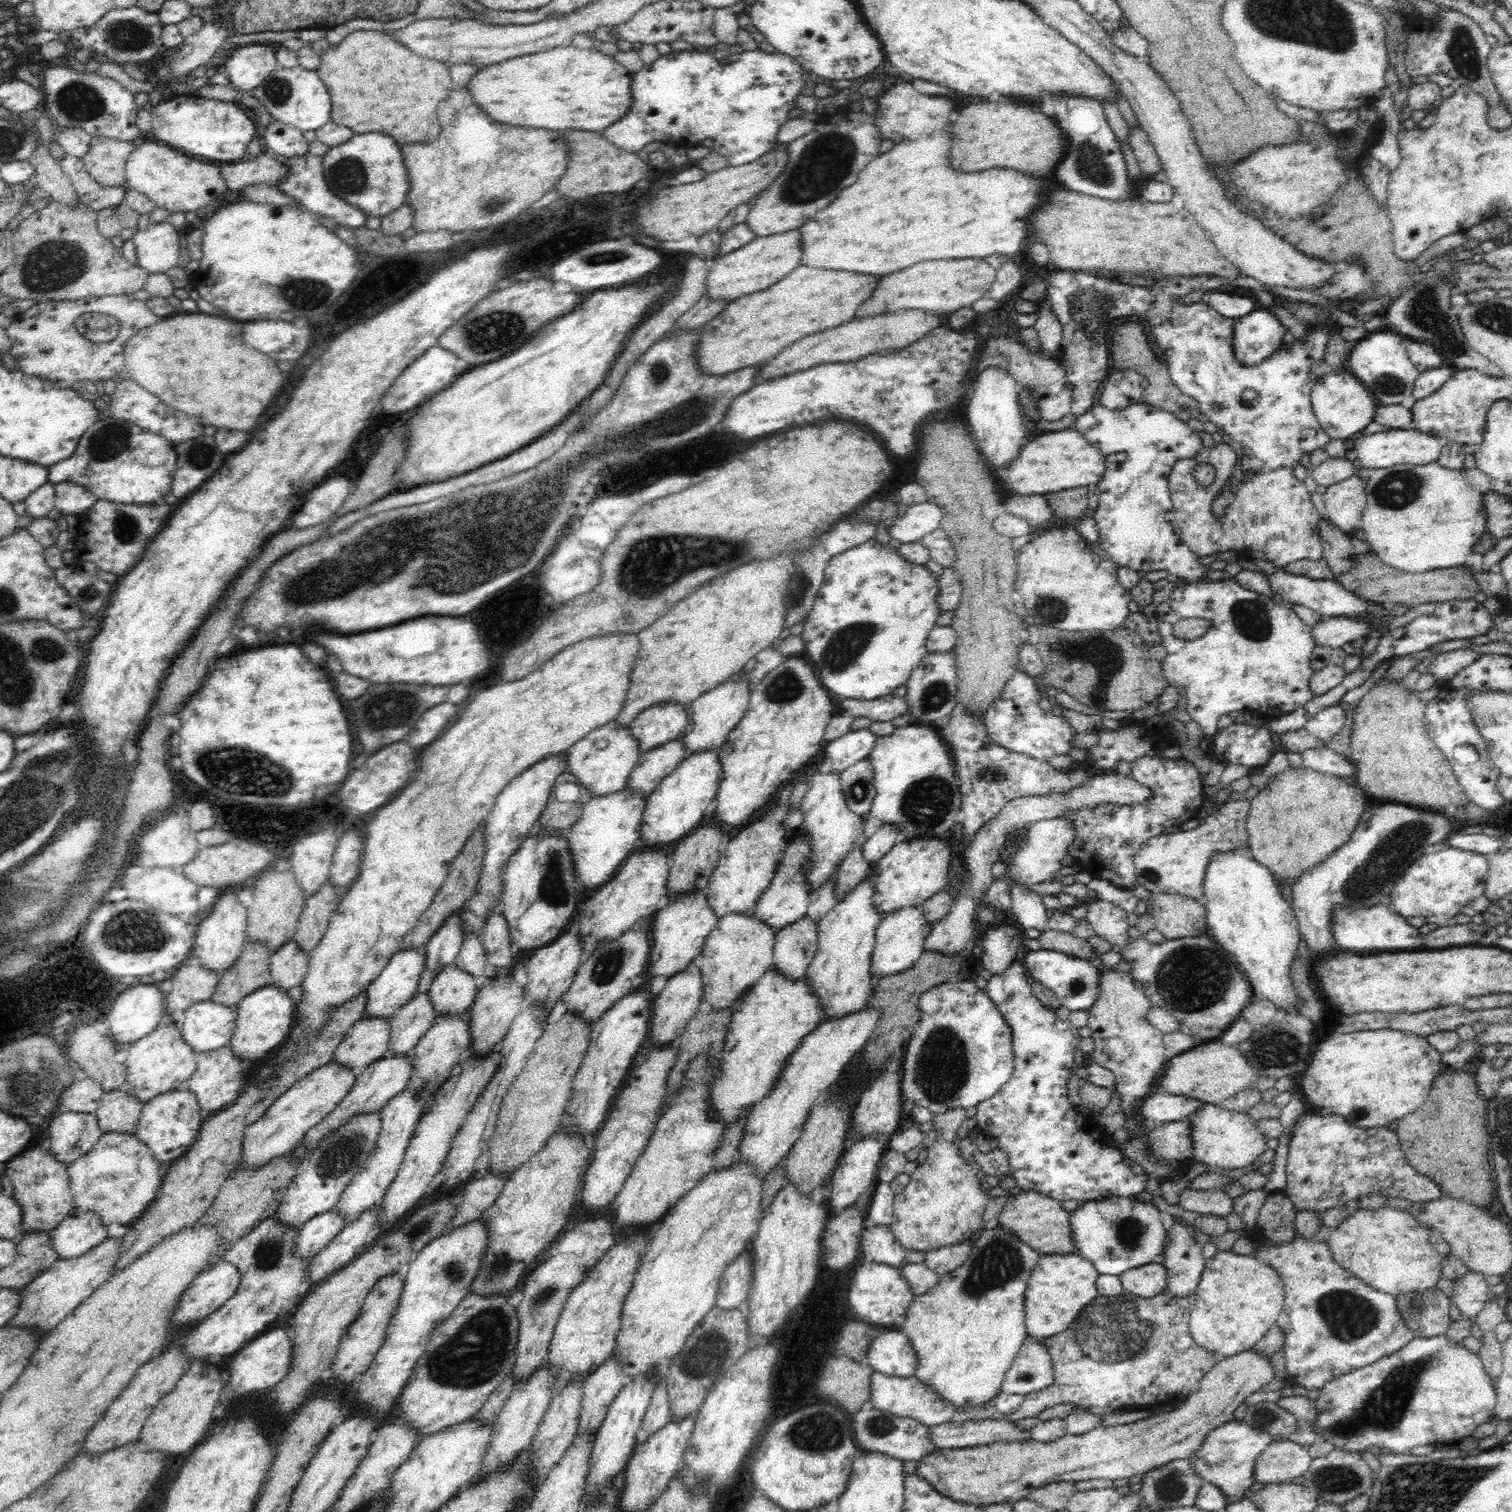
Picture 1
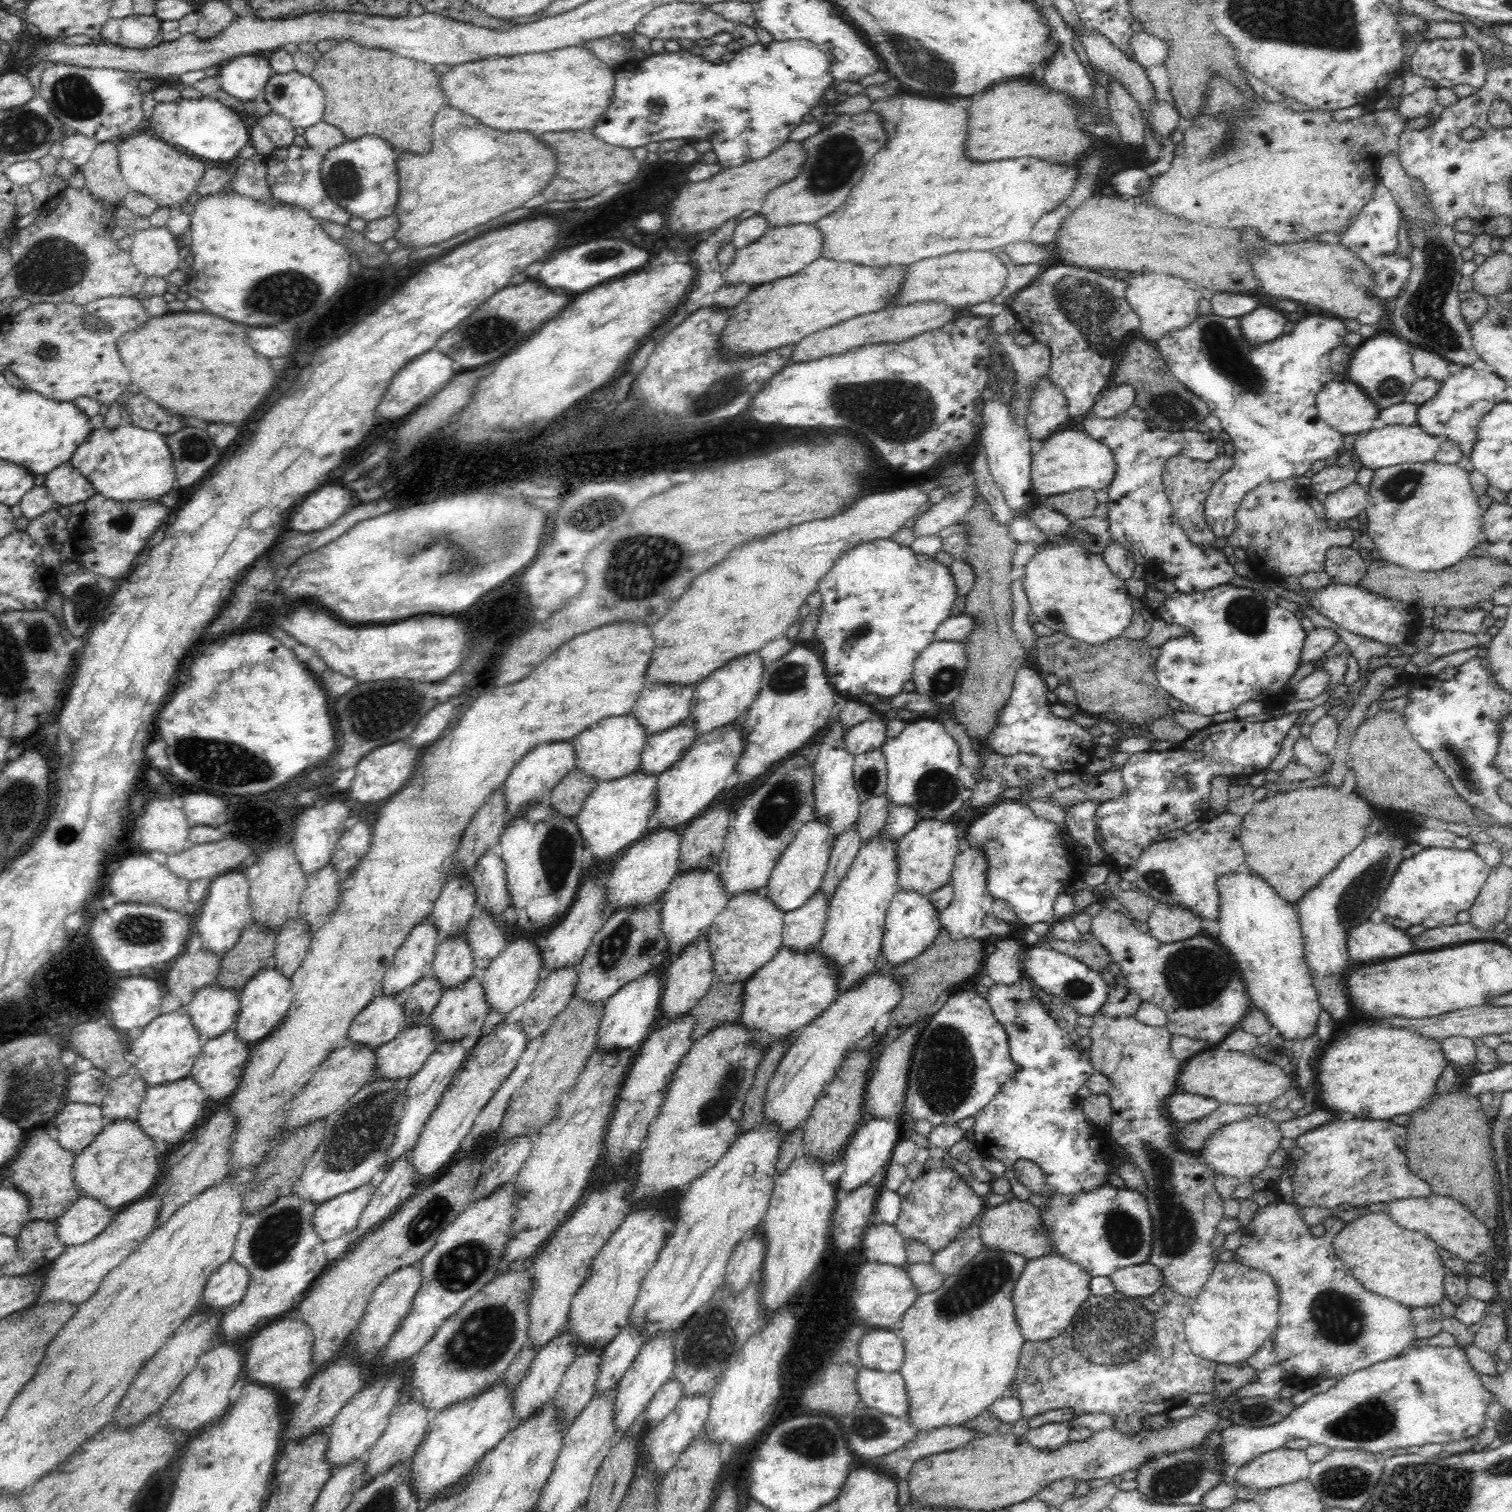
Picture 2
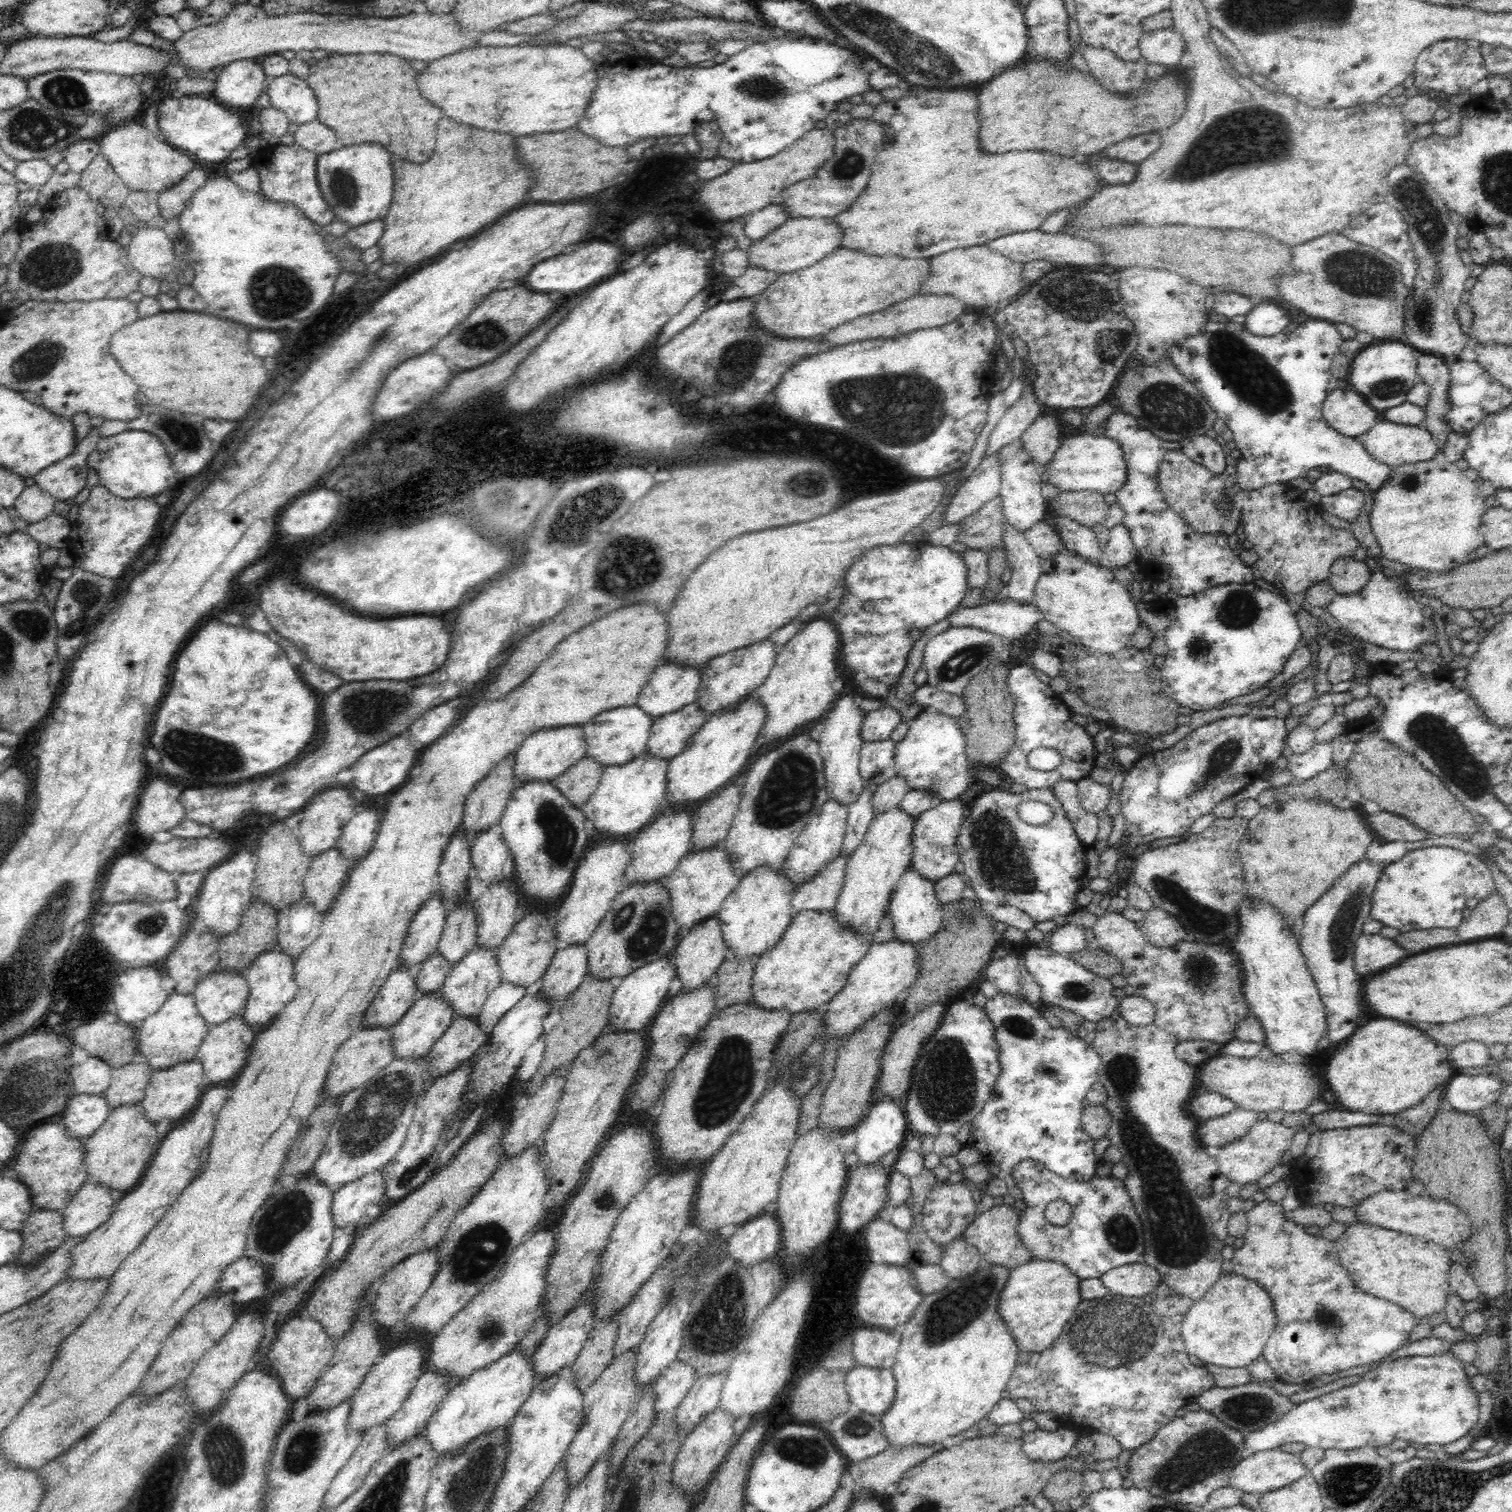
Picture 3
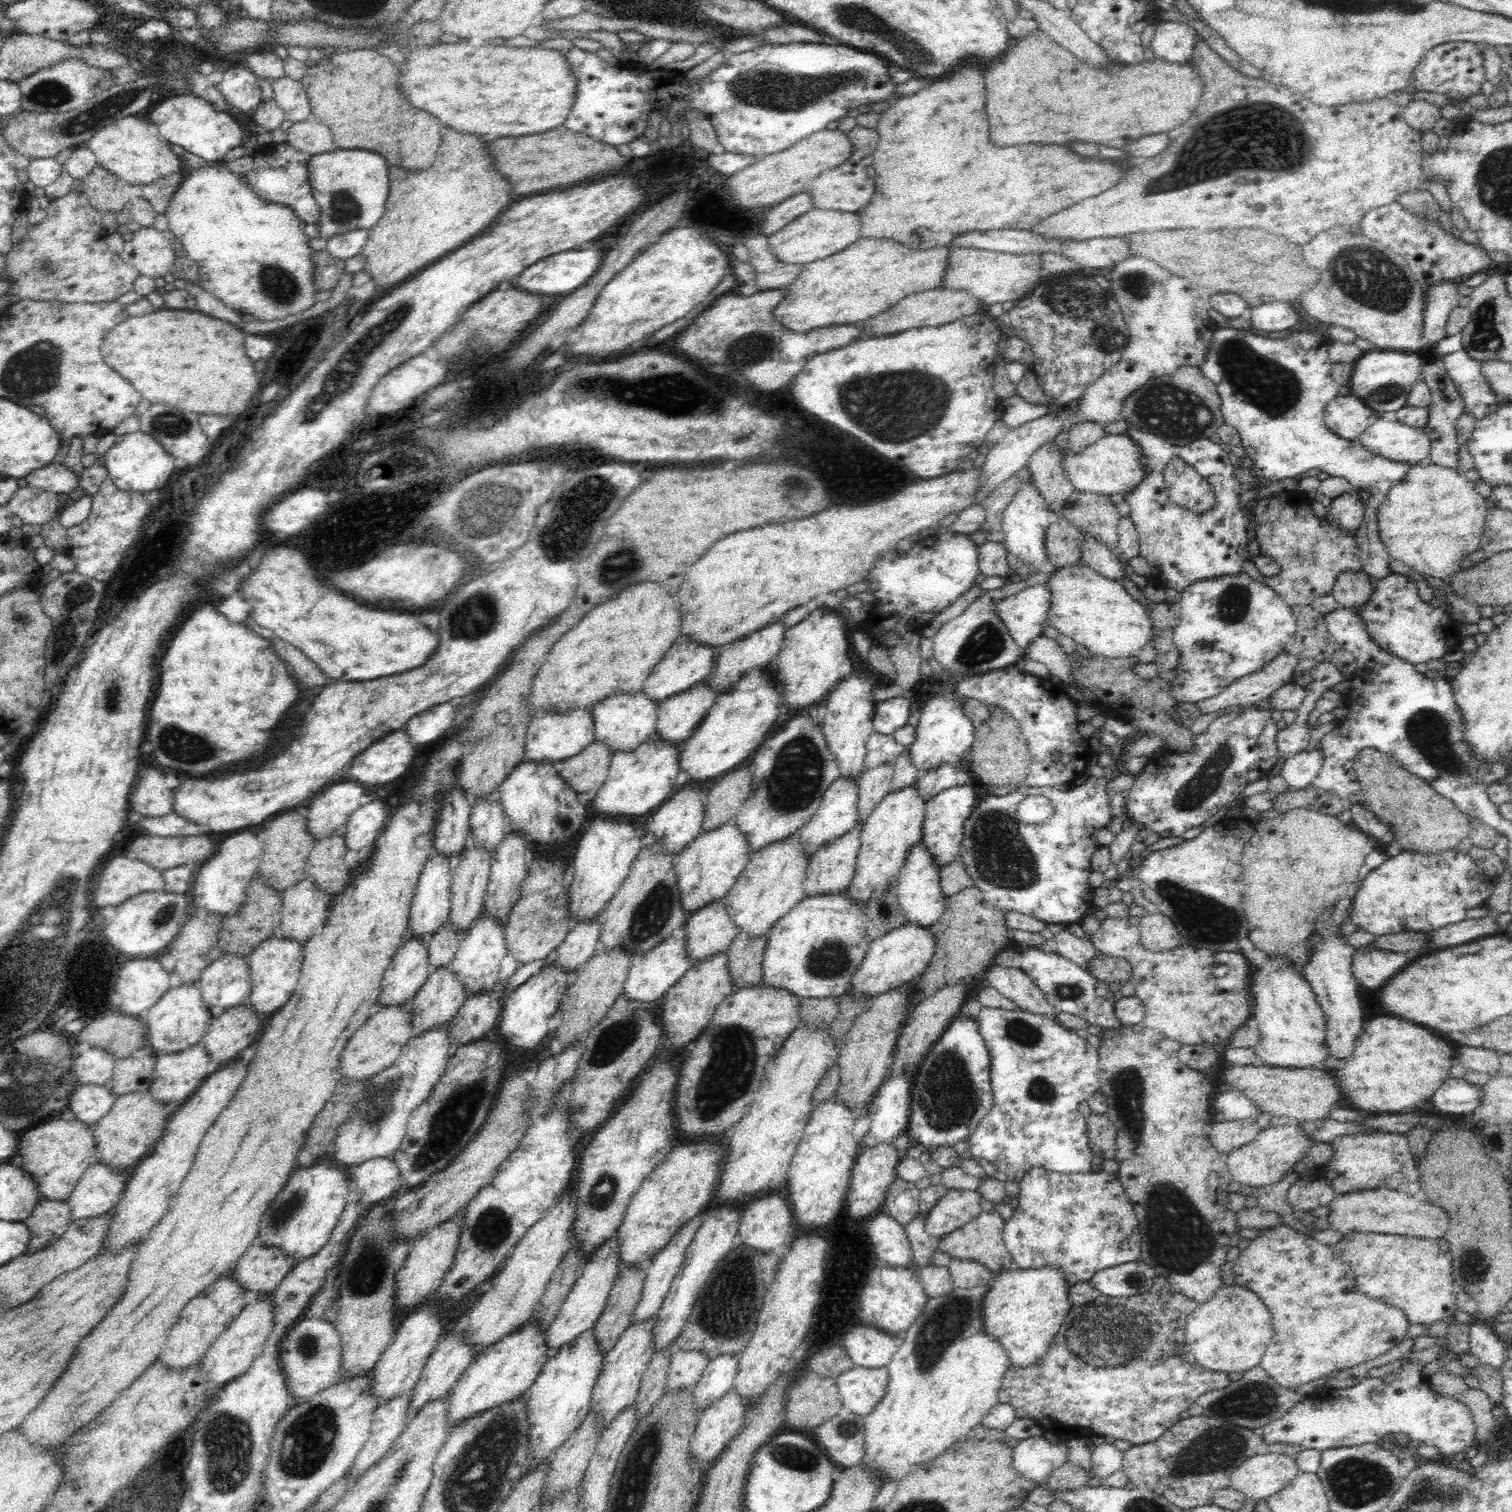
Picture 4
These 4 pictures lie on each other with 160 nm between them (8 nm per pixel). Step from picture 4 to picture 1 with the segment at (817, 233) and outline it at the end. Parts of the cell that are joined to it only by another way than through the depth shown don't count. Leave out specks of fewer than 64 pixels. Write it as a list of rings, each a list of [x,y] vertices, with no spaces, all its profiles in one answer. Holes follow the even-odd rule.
[[[800,229],[788,230],[782,234],[771,234],[767,237],[756,237],[748,244],[742,245],[728,254],[718,256],[708,263],[706,278],[706,294],[712,300],[736,300],[741,296],[760,292],[781,278],[788,276],[792,270],[800,266],[802,258]]]

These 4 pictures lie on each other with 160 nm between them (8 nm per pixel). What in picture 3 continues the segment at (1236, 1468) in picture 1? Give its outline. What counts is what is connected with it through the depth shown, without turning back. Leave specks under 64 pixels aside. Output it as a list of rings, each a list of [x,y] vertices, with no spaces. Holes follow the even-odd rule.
[[[1449,1351],[1441,1356],[1412,1356],[1381,1363],[1362,1374],[1361,1379],[1350,1386],[1323,1394],[1317,1398],[1294,1404],[1293,1408],[1262,1430],[1244,1433],[1244,1457],[1260,1451],[1278,1449],[1290,1442],[1302,1442],[1306,1447],[1318,1447],[1325,1451],[1354,1450],[1372,1446],[1388,1446],[1396,1438],[1418,1444],[1450,1444],[1466,1436],[1479,1420],[1478,1391],[1471,1387],[1464,1363]]]

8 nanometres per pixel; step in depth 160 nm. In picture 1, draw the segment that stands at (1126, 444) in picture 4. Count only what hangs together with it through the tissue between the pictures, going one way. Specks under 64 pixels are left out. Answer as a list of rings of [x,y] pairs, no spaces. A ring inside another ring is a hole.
[[[1070,428],[1060,431],[1050,431],[1028,441],[1026,446],[1022,446],[1018,459],[1015,459],[1015,462],[1012,462],[1007,467],[1007,470],[1004,471],[1005,476],[1000,481],[1004,482],[1009,490],[1015,494],[1043,495],[1060,490],[1085,489],[1091,484],[1098,484],[1100,478],[1104,476],[1104,471],[1106,471],[1106,464],[1100,450],[1092,446],[1092,443],[1087,438],[1084,438],[1084,435],[1080,431]]]

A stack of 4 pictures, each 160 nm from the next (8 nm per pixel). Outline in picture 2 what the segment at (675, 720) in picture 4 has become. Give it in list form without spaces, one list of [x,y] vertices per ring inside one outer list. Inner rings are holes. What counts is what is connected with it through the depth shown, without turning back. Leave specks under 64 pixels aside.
[[[688,717],[668,730],[647,737],[640,771],[648,775],[662,774],[686,754],[698,735],[692,717]]]

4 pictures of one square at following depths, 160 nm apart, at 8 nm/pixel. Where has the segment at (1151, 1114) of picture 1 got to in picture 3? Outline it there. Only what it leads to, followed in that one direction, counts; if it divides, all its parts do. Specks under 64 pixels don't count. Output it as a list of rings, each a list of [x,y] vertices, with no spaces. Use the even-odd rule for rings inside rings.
[[[1201,1090],[1193,1098],[1190,1098],[1188,1104],[1186,1104],[1188,1113],[1198,1122],[1224,1116],[1237,1107],[1234,1101],[1222,1096],[1222,1094]]]

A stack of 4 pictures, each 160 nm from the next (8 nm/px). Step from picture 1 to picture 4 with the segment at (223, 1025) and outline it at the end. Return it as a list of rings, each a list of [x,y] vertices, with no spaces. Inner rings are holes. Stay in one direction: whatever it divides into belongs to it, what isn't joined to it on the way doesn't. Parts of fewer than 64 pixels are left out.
[[[223,953],[203,971],[194,985],[202,993],[202,1002],[213,1017],[248,1002],[252,981],[248,959]]]

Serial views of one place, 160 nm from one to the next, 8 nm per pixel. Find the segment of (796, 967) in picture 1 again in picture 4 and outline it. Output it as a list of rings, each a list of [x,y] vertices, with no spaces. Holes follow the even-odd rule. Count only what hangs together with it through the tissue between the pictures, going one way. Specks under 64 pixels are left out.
[[[861,822],[857,824],[844,836],[836,838],[836,840],[827,842],[826,845],[820,847],[816,854],[809,860],[809,866],[804,878],[804,897],[811,896],[832,896],[842,894],[846,891],[856,872],[856,864],[860,853],[860,836],[862,831]]]

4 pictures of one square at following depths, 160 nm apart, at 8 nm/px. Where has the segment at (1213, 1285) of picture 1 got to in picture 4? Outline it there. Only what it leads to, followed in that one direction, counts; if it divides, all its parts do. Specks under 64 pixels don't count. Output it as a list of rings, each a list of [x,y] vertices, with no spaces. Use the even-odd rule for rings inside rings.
[[[1223,1285],[1187,1317],[1184,1350],[1194,1354],[1196,1362],[1206,1370],[1243,1374],[1260,1364],[1273,1335],[1272,1314],[1262,1299],[1246,1287]]]

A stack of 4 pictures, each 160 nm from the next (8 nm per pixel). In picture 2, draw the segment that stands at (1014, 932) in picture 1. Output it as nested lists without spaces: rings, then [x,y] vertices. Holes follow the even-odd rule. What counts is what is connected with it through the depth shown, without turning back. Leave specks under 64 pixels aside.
[[[1011,937],[1000,938],[996,942],[996,949],[991,954],[986,954],[984,974],[990,976],[996,984],[1005,984],[1010,986],[1024,977],[1023,966],[1024,958],[1022,946]]]

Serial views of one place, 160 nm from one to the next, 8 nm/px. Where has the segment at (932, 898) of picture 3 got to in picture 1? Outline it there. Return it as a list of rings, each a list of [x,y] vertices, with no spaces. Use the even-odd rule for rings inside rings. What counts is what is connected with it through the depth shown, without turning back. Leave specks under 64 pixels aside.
[[[902,907],[883,918],[876,929],[875,948],[872,952],[872,966],[870,966],[870,976],[872,972],[879,976],[899,973],[911,967],[920,954],[924,952],[923,945],[926,937],[931,932],[929,924],[925,924],[924,915],[920,907]]]

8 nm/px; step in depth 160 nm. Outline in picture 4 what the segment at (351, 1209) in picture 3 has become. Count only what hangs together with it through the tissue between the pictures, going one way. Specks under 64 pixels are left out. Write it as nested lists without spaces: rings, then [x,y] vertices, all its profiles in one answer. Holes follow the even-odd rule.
[[[393,1157],[373,1158],[352,1167],[349,1178],[360,1192],[358,1203],[371,1208],[390,1200],[394,1188],[400,1184],[400,1169]]]

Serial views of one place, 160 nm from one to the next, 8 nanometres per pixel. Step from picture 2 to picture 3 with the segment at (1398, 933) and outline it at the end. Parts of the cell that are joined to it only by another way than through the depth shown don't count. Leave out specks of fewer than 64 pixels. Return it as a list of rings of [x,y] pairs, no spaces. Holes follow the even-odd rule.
[[[1362,933],[1354,942],[1356,972],[1364,979],[1396,966],[1406,958],[1406,950],[1380,934]]]

